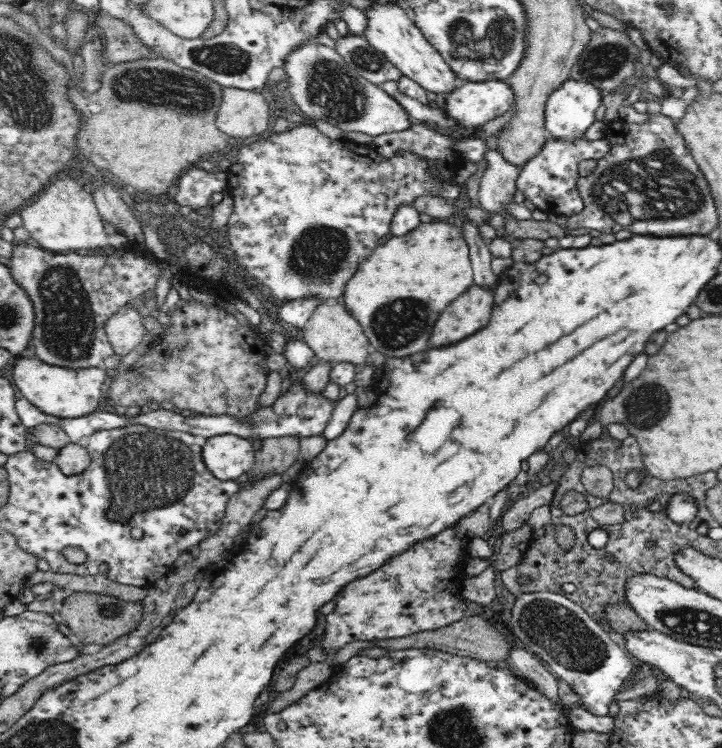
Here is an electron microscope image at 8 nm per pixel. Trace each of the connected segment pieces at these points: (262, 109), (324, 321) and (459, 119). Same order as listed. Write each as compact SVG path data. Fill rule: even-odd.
M222 88L221 105L216 117L216 126L224 133L226 133L232 142L238 140L250 140L258 138L256 134L264 135L267 128L272 122L275 114L268 114L268 104L266 104L266 96L255 90L242 90L237 88Z
M329 301L320 304L301 330L303 340L314 351L314 355L319 358L320 362L351 362L356 366L366 363L366 357L369 354L369 341L361 325L352 314L349 314L341 301Z
M488 79L482 82L465 81L459 83L450 94L446 95L444 112L456 119L458 133L455 133L455 135L461 137L474 135L474 130L478 126L483 126L492 118L496 118L496 116L502 116L514 104L514 91L510 88L510 83L507 81L500 79Z

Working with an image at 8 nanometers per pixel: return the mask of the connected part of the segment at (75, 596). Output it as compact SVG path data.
M74 591L68 593L59 610L65 624L71 630L76 642L84 644L102 644L114 642L122 635L132 632L142 620L142 601L128 602L110 598L105 593L89 593Z

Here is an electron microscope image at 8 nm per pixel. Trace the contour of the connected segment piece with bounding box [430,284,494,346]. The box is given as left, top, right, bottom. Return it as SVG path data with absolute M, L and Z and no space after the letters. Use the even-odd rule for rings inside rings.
M470 286L462 298L456 298L438 318L432 328L430 344L432 346L448 346L468 338L470 334L478 332L490 320L492 304L494 304L494 290Z

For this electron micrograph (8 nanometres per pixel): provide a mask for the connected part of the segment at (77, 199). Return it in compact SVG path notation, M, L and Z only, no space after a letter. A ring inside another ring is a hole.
M65 173L57 175L53 182L35 196L30 206L23 207L20 216L23 226L31 236L31 242L42 249L56 253L72 252L78 248L88 250L106 246L123 248L128 241L127 238L117 232L106 234L103 218L94 202L93 193L86 192L74 179L74 176Z

